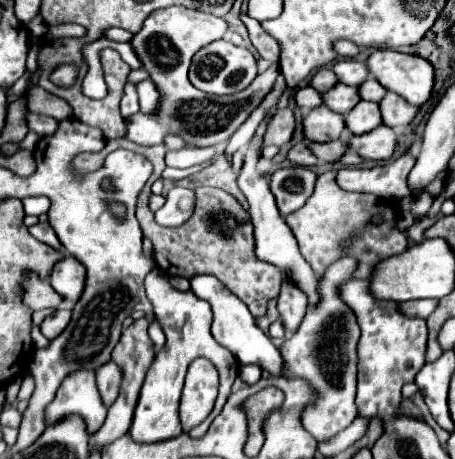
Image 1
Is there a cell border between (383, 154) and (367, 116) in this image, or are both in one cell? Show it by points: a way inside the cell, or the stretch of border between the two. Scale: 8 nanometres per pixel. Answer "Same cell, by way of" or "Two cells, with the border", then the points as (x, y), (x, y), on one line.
Two cells, with the border (351, 134), (365, 135), (367, 132), (373, 131), (375, 128), (377, 128), (377, 126), (380, 126), (382, 123)

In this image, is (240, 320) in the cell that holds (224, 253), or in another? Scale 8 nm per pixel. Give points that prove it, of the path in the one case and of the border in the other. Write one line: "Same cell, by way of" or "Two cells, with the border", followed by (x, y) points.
Two cells, with the border (189, 279), (198, 275), (215, 276), (239, 300), (242, 300), (247, 305), (249, 312), (256, 319)

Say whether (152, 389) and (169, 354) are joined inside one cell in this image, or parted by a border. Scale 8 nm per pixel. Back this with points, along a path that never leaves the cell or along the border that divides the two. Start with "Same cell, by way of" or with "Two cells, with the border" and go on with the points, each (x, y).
Same cell, by way of (162, 372)

